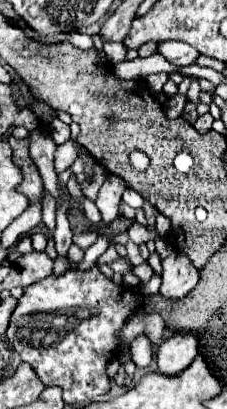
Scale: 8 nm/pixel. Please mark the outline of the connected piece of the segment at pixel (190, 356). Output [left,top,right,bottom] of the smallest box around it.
[158,333,198,377]

